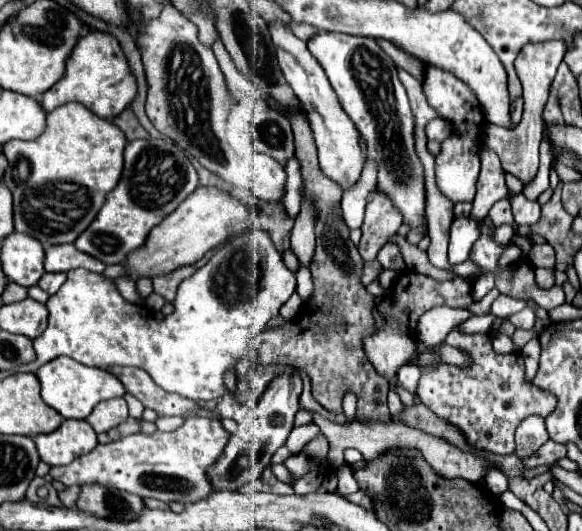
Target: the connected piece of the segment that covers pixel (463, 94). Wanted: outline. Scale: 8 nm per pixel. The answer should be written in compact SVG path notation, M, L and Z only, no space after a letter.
M428 67L426 69L426 83L424 83L424 95L428 103L438 109L440 115L448 117L454 125L454 133L442 143L440 155L436 155L436 185L442 191L444 197L448 197L452 203L470 203L474 199L476 191L476 179L480 171L480 149L482 149L482 131L484 131L484 119L482 111L478 107L478 100L470 88L462 81L458 81L454 75Z

